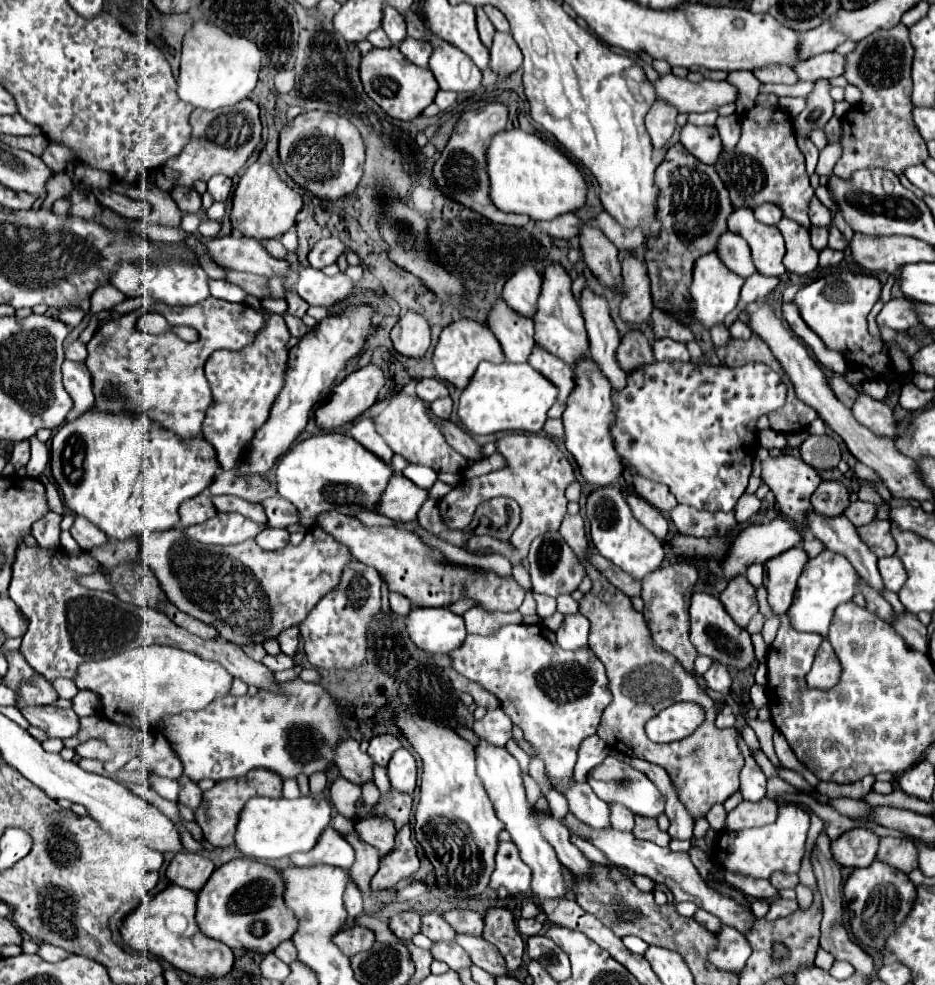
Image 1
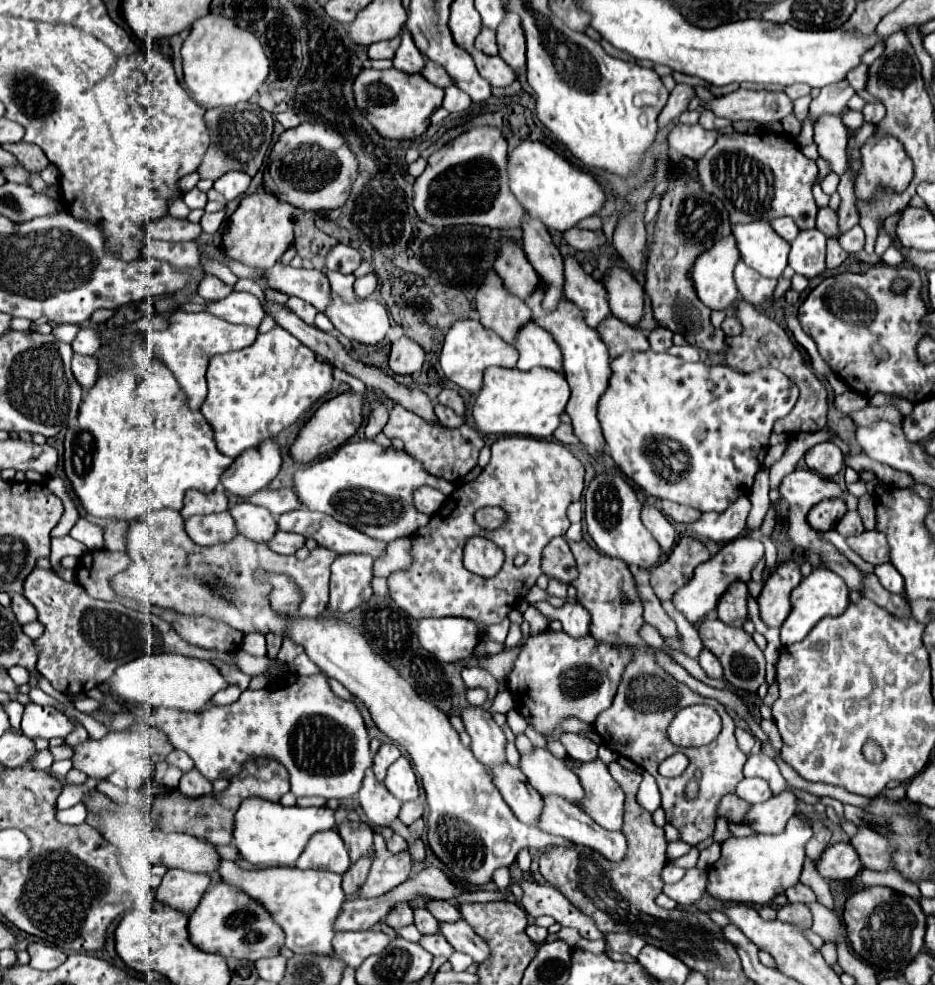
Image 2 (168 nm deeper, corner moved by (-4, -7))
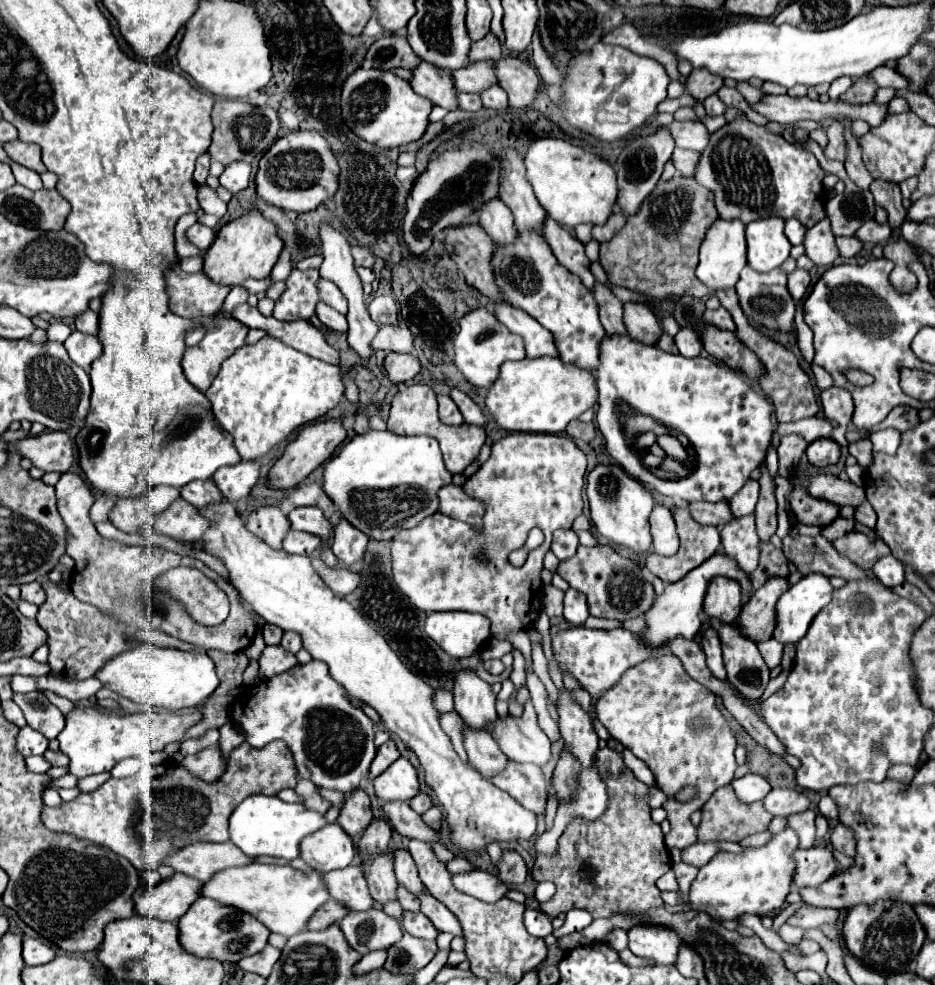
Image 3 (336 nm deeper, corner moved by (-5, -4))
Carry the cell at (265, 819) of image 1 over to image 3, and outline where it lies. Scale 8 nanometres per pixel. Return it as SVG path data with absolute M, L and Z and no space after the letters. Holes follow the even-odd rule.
M254 794L236 806L230 816L230 840L248 856L274 856L284 860L298 858L298 846L304 836L326 826L326 818L300 804L282 802L278 796Z

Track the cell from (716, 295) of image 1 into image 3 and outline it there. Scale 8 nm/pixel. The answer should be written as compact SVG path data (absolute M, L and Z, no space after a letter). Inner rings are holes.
M718 218L712 228L704 234L702 246L700 246L700 264L696 270L696 276L710 288L714 294L716 290L734 288L738 282L738 276L742 268L746 266L746 238L744 238L744 222L742 220L722 220Z

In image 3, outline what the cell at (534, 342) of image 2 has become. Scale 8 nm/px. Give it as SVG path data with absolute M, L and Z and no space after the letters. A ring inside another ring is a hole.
M492 304L492 310L496 318L514 334L520 334L526 344L526 354L528 358L538 358L538 356L558 356L554 336L552 332L544 330L540 322L536 322L528 312L514 308L510 304Z

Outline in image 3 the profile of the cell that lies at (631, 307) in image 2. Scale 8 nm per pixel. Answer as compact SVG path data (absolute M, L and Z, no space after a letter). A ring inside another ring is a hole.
M636 302L624 304L624 324L632 338L640 340L642 344L656 344L662 336L662 328L654 316L654 312Z

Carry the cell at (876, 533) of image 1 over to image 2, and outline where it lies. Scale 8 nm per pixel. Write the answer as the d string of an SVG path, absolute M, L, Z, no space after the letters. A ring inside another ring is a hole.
M877 529L863 531L861 535L849 537L847 543L849 543L849 547L855 553L859 553L871 565L881 565L881 563L887 563L889 561L889 545L887 545L887 539Z

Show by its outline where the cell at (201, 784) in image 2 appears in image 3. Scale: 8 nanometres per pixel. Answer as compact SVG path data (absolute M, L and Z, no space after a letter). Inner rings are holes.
M214 744L214 746L208 746L204 750L200 750L198 754L192 754L192 756L186 756L186 760L182 762L194 776L206 780L206 782L214 782L218 780L224 770L226 770L226 762L222 758L222 752L220 752L220 744Z

